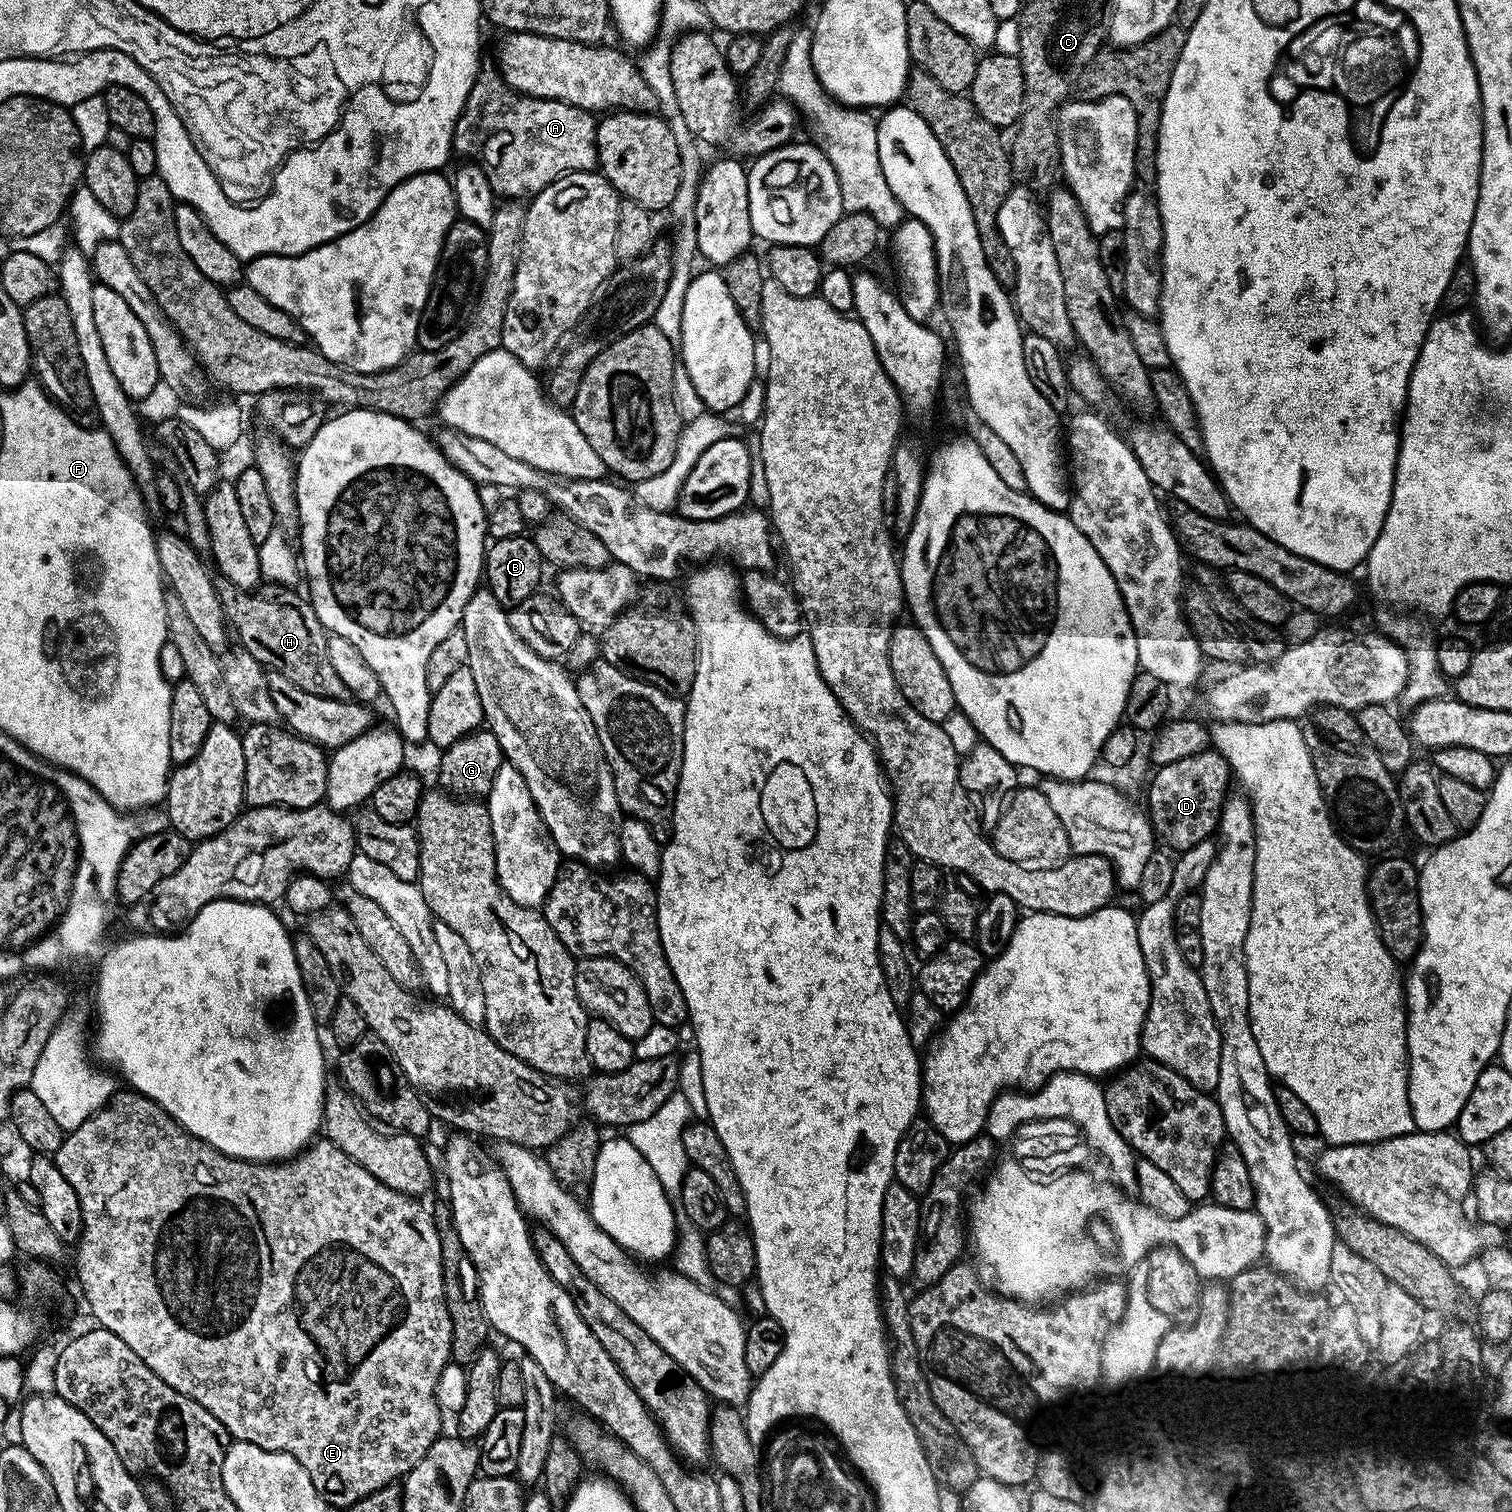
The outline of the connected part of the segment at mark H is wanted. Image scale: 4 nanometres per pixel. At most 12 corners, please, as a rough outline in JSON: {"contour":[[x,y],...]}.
{"contour":[[218,584],[243,651],[302,690],[349,699],[292,586]]}

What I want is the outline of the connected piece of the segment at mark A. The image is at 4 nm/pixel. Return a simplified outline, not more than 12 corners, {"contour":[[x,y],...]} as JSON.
{"contour":[[474,87],[451,151],[500,198],[597,167],[597,117]]}

